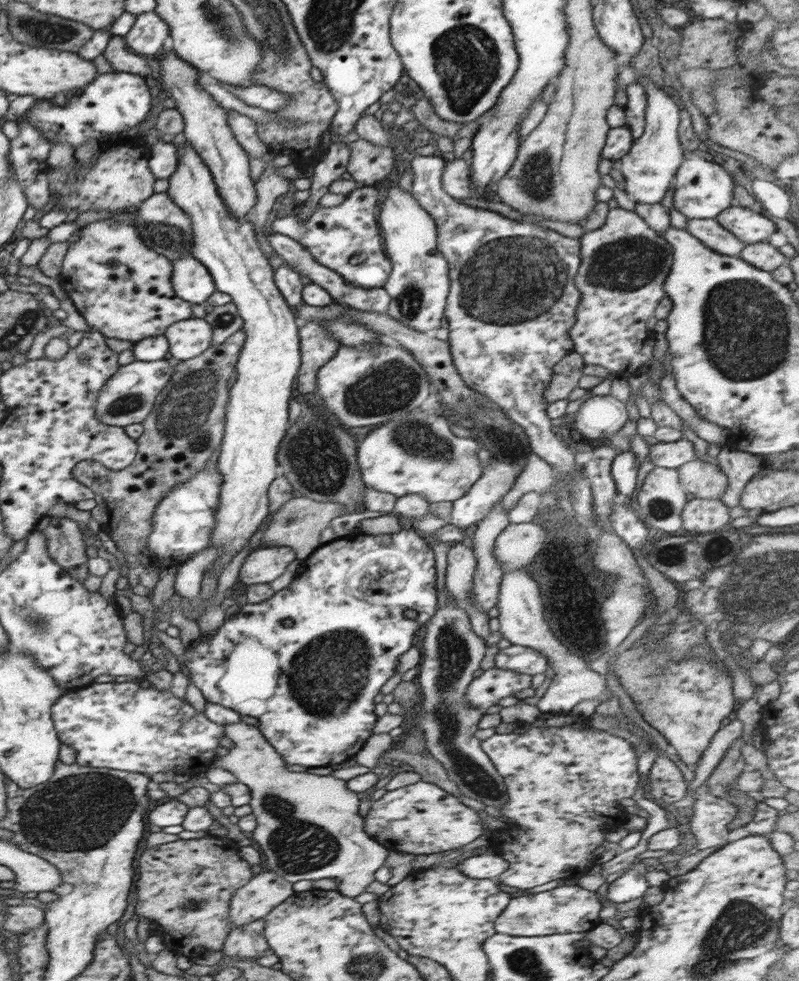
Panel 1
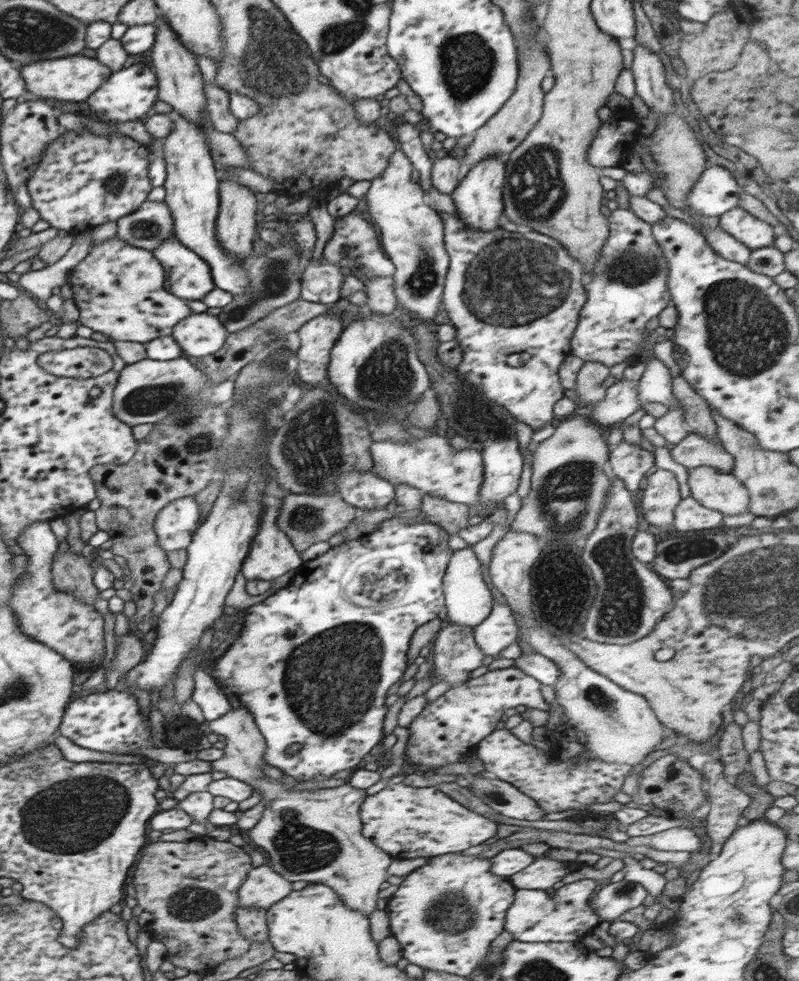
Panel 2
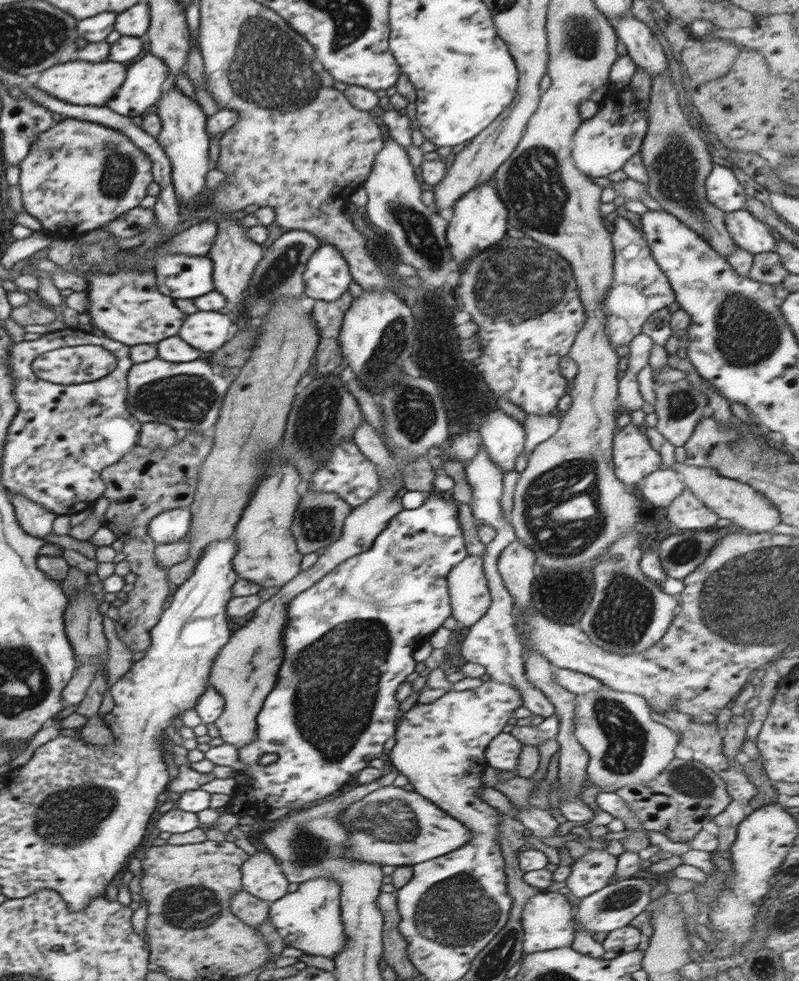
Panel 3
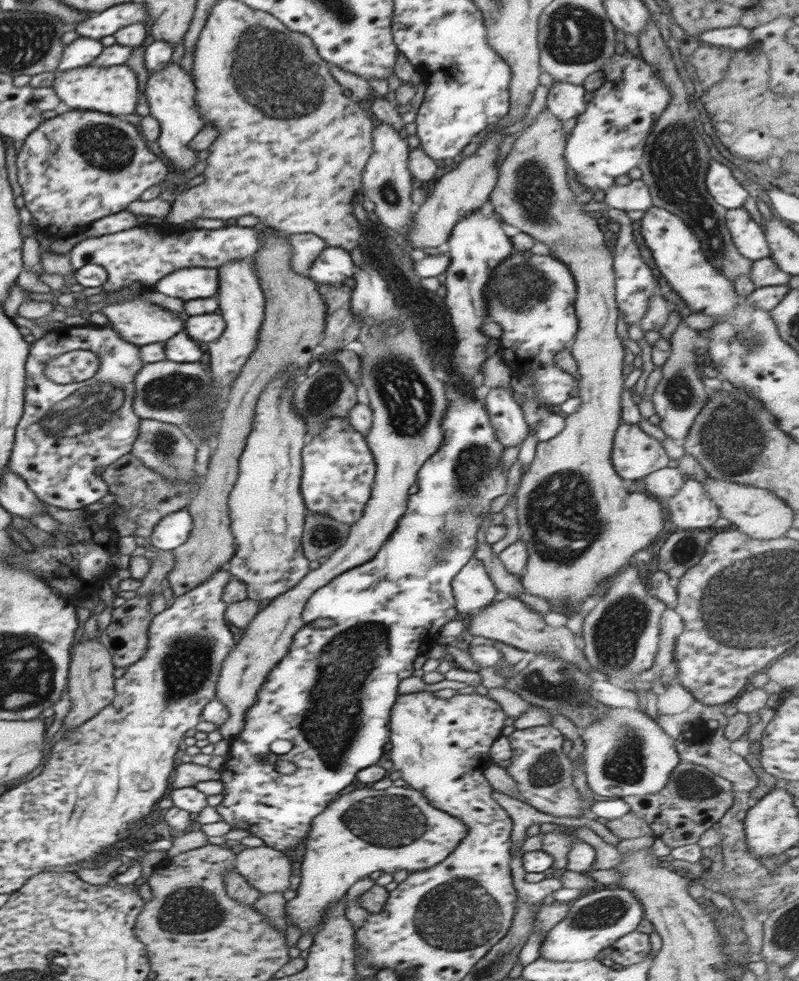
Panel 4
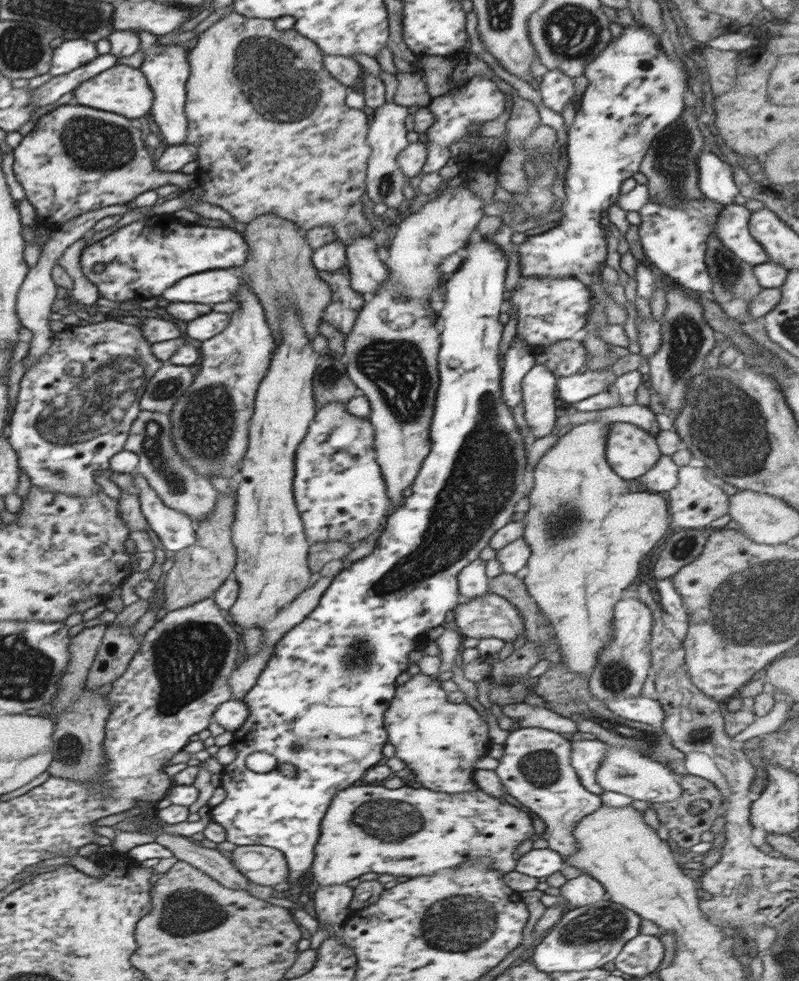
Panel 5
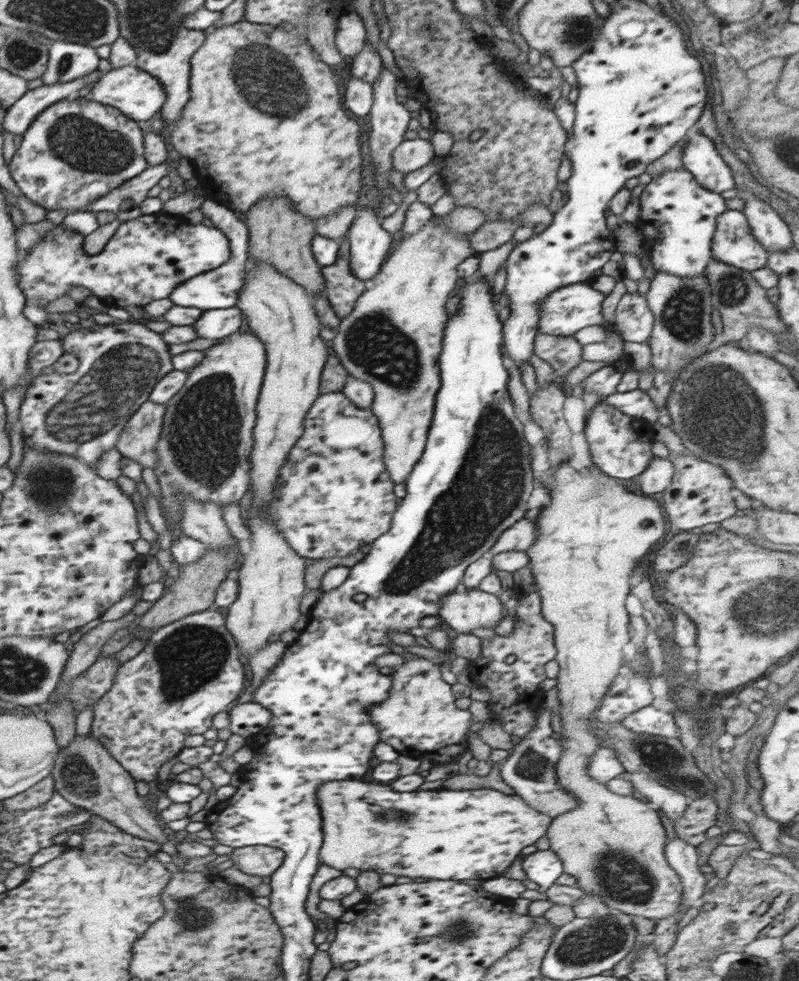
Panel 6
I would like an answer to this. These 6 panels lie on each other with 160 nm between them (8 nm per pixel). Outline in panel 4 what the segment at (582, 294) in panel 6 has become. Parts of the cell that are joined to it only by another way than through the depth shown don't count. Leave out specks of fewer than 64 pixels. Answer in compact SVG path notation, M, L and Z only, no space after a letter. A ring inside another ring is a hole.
M530 250L513 253L493 270L489 284L485 286L488 312L487 321L502 326L500 352L514 373L527 374L536 390L536 398L546 406L562 405L579 388L574 376L553 364L556 353L567 349L579 332L579 320L575 313L577 284L570 269L551 255L534 255Z

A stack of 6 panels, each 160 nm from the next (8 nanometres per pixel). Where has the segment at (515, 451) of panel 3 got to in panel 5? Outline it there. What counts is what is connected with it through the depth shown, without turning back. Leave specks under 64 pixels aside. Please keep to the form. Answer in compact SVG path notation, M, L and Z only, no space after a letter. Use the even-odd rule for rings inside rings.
M515 335L503 356L500 390L504 405L511 411L522 402L522 380L537 364L535 355L529 344Z

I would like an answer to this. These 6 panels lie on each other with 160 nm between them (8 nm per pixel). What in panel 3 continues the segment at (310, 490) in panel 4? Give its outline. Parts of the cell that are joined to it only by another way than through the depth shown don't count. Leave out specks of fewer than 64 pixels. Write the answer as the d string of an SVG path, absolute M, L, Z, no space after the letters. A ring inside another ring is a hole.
M340 439L334 446L334 452L330 460L324 466L318 467L308 479L308 490L312 492L333 492L344 502L350 504L350 508L356 508L372 498L379 489L379 474L376 466L360 452L353 439Z

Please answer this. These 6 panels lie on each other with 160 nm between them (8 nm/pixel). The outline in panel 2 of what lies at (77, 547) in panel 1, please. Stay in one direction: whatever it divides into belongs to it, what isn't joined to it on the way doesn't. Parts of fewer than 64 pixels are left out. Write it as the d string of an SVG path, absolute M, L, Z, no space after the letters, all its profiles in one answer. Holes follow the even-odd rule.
M65 551L54 556L51 567L53 586L93 605L100 593L93 581L94 567L94 559L88 552L80 556Z

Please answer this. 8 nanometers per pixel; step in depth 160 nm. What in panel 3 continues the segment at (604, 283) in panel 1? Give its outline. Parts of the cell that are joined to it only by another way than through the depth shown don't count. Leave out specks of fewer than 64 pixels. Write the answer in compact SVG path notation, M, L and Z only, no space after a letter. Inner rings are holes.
M619 217L611 241L614 249L614 278L602 304L603 311L607 314L605 334L616 348L628 345L635 336L642 333L642 326L651 314L675 301L675 292L664 271L655 259L650 257L642 230L638 230L628 219Z

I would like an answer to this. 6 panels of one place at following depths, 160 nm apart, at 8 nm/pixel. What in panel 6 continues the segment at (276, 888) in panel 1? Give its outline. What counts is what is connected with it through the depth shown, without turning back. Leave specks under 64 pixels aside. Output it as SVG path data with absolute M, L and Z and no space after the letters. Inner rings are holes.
M250 845L235 848L231 853L232 862L244 874L258 877L272 877L283 864L283 850L264 845Z

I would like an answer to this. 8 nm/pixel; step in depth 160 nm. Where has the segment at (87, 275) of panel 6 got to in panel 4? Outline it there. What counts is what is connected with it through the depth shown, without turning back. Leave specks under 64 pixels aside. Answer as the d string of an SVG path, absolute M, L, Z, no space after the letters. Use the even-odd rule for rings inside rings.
M141 225L128 230L90 237L77 243L68 252L74 270L84 264L99 264L106 270L108 279L100 287L104 292L126 292L130 284L140 282L145 291L155 291L157 282L181 268L216 268L241 258L255 256L259 249L260 227L228 225L218 229L190 229L180 234L161 234L152 227Z

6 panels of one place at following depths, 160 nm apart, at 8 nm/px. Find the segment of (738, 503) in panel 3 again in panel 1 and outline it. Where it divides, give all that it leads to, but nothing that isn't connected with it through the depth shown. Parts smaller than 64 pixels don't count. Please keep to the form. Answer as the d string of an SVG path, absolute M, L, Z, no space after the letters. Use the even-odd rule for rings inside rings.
M699 459L678 467L679 481L685 490L698 498L720 499L728 486L728 477L718 465Z

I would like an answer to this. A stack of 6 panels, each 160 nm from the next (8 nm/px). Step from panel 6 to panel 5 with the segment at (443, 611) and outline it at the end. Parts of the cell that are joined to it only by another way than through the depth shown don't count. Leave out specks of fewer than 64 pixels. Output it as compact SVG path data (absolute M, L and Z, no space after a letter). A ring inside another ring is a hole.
M492 592L470 600L461 600L460 606L452 611L455 626L464 637L470 638L500 638L505 641L514 641L517 636L525 635L525 625L520 620L517 606Z

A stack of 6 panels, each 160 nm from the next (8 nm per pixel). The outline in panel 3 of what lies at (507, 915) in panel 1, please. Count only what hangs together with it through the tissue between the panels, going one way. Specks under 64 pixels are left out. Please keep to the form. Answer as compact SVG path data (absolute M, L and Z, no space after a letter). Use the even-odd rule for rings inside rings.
M606 849L593 850L574 861L572 874L565 881L573 897L582 899L605 888L616 873L617 856ZM539 892L534 897L528 899L524 909L522 909L522 930L523 952L540 952L555 950L563 947L571 947L575 939L573 921L574 908L568 902L566 896L559 892Z

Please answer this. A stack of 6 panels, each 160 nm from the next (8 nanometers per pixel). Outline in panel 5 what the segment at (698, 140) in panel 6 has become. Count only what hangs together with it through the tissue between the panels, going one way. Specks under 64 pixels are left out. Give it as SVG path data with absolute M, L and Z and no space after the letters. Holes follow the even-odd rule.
M708 148L698 155L697 165L699 189L705 198L726 206L741 194L734 183L730 165L708 152Z

